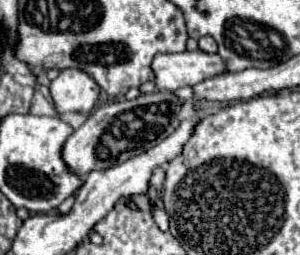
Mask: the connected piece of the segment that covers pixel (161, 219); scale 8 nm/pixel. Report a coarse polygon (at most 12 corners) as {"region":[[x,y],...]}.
{"region":[[153,206],[155,224],[167,232],[169,230],[169,216],[163,208]]}

